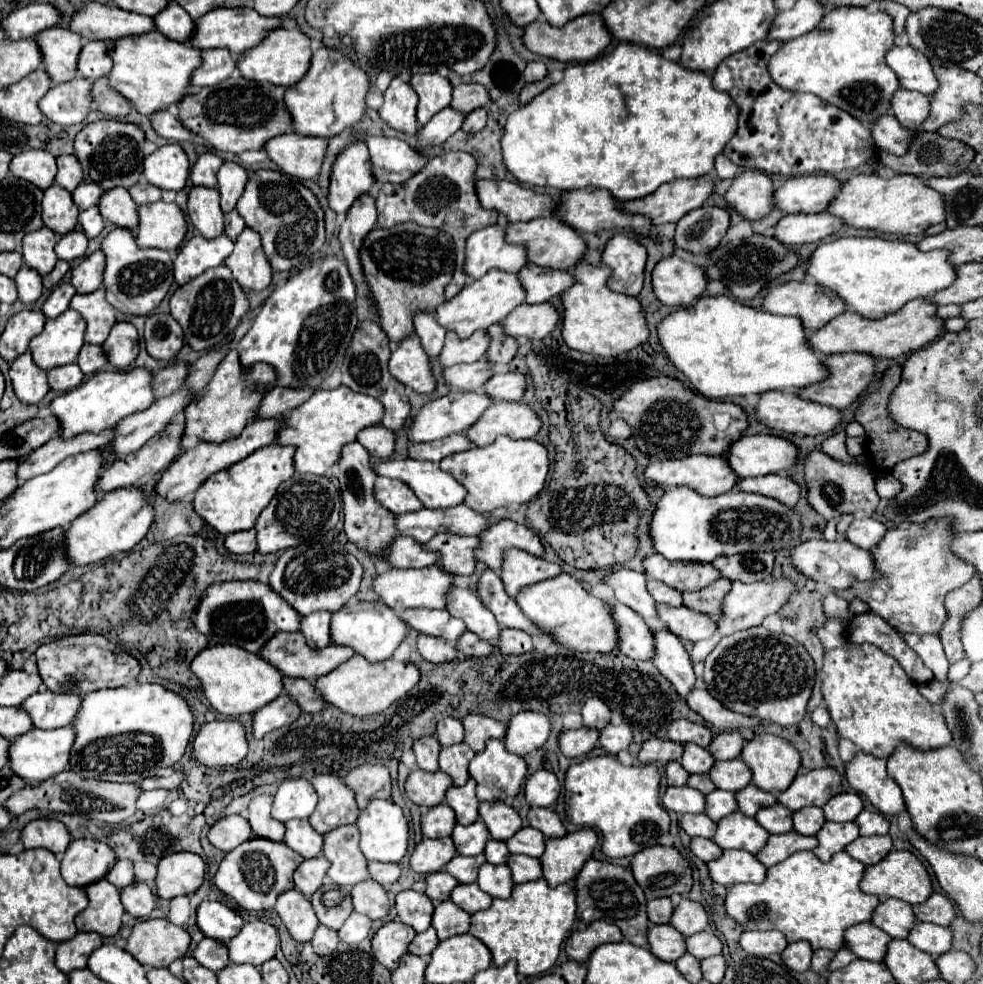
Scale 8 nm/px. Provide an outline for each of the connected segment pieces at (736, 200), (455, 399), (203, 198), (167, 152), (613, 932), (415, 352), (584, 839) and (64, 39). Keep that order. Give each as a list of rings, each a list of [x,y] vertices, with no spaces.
[[[742,171],[724,197],[732,209],[750,221],[758,221],[774,209],[772,179],[760,171]]]
[[[452,389],[446,397],[428,401],[418,411],[418,415],[414,417],[408,429],[408,437],[410,441],[418,443],[418,441],[436,441],[452,433],[464,433],[466,427],[472,427],[480,419],[480,415],[486,411],[486,407],[490,407],[490,403],[494,403],[494,399],[490,399],[490,395],[486,395],[484,391],[454,391]]]
[[[192,187],[188,195],[188,215],[202,237],[214,239],[224,233],[224,213],[216,189]]]
[[[164,145],[144,159],[144,175],[160,189],[180,191],[188,179],[188,157],[180,145]]]
[[[594,921],[590,923],[588,927],[584,929],[578,929],[574,931],[564,949],[566,949],[566,955],[572,959],[572,961],[578,961],[578,963],[586,963],[590,953],[602,945],[602,943],[618,943],[622,941],[622,933],[616,925],[612,923],[606,923],[606,921]]]
[[[416,335],[406,337],[398,343],[396,351],[390,357],[390,373],[402,381],[404,385],[412,387],[416,393],[430,395],[436,389],[436,379],[432,375],[432,367],[428,363],[428,355],[420,345]]]
[[[592,829],[566,833],[560,839],[546,839],[546,851],[540,857],[544,879],[550,887],[576,879],[582,865],[592,857],[598,835]]]
[[[52,27],[52,29],[42,31],[36,37],[36,41],[38,41],[40,51],[44,55],[46,71],[50,73],[52,85],[76,79],[76,75],[78,75],[78,55],[80,55],[80,49],[82,49],[82,37],[78,33],[74,33],[70,29],[64,29],[64,27]]]

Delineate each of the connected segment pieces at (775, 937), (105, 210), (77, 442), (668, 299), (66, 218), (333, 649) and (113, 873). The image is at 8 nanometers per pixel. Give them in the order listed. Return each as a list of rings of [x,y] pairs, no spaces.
[[[744,931],[740,937],[740,947],[750,955],[768,957],[772,953],[782,953],[788,941],[780,931]]]
[[[114,187],[106,191],[98,203],[102,217],[116,227],[124,227],[134,231],[138,225],[138,205],[132,201],[130,193],[122,187]]]
[[[114,429],[100,431],[98,435],[94,435],[94,433],[76,435],[74,439],[58,439],[58,437],[54,437],[54,439],[50,439],[48,443],[38,447],[34,453],[30,453],[24,459],[24,463],[18,469],[18,479],[26,481],[26,479],[32,479],[36,475],[48,473],[58,463],[62,463],[66,457],[106,447],[112,439],[114,439]]]
[[[672,255],[654,267],[652,287],[664,305],[688,307],[704,295],[706,277],[698,265]]]
[[[50,185],[44,191],[44,199],[42,199],[42,219],[44,225],[48,229],[52,229],[58,235],[66,235],[68,231],[74,229],[76,219],[78,219],[80,209],[74,205],[72,195],[58,187],[58,185]]]
[[[300,631],[296,633],[278,633],[274,635],[274,639],[270,639],[266,643],[266,647],[262,647],[260,655],[272,663],[278,671],[282,671],[282,675],[286,677],[302,677],[302,679],[308,679],[308,681],[314,681],[322,675],[328,675],[330,671],[334,671],[334,667],[346,663],[346,659],[350,659],[354,655],[354,649],[352,647],[342,647],[342,645],[330,645],[326,649],[320,649],[320,651],[314,651],[306,645],[306,639]]]
[[[120,859],[120,861],[116,861],[116,865],[108,871],[106,879],[108,879],[112,885],[116,885],[118,889],[134,883],[134,865],[132,865],[132,861],[130,861],[130,859]]]

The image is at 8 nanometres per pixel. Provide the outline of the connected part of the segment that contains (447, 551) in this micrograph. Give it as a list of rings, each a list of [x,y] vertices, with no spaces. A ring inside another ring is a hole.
[[[438,533],[426,543],[426,549],[440,551],[440,565],[454,575],[472,575],[476,569],[476,549],[480,547],[478,537],[462,537],[450,533]]]

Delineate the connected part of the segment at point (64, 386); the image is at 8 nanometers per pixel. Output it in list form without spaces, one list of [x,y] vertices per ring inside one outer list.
[[[70,363],[70,365],[62,365],[62,367],[56,367],[48,373],[48,383],[50,383],[50,389],[52,391],[70,391],[74,387],[78,387],[82,383],[84,375],[80,371],[80,367],[76,363]]]

